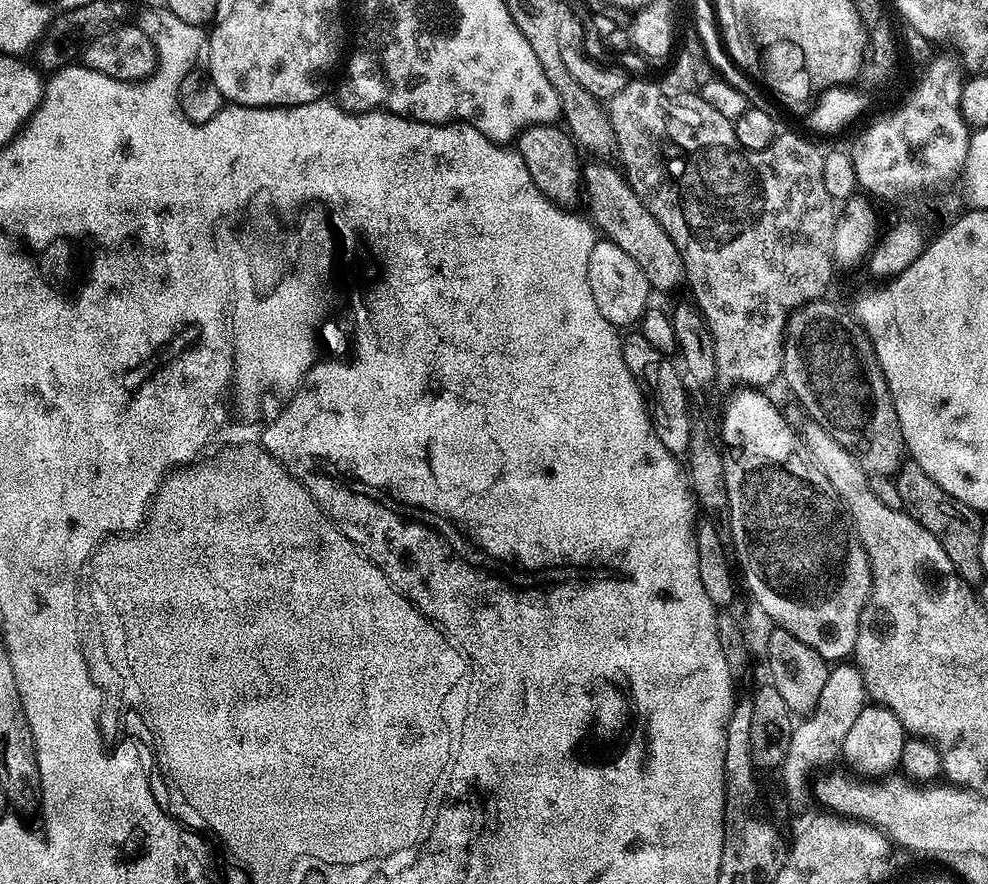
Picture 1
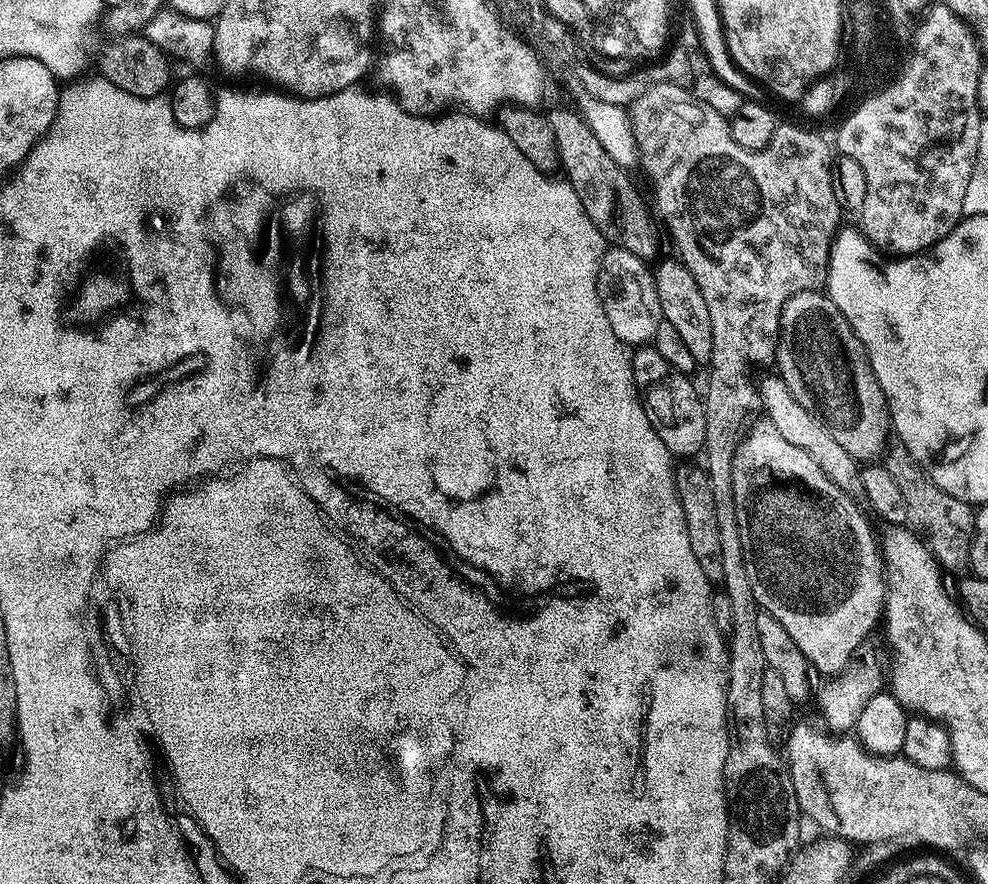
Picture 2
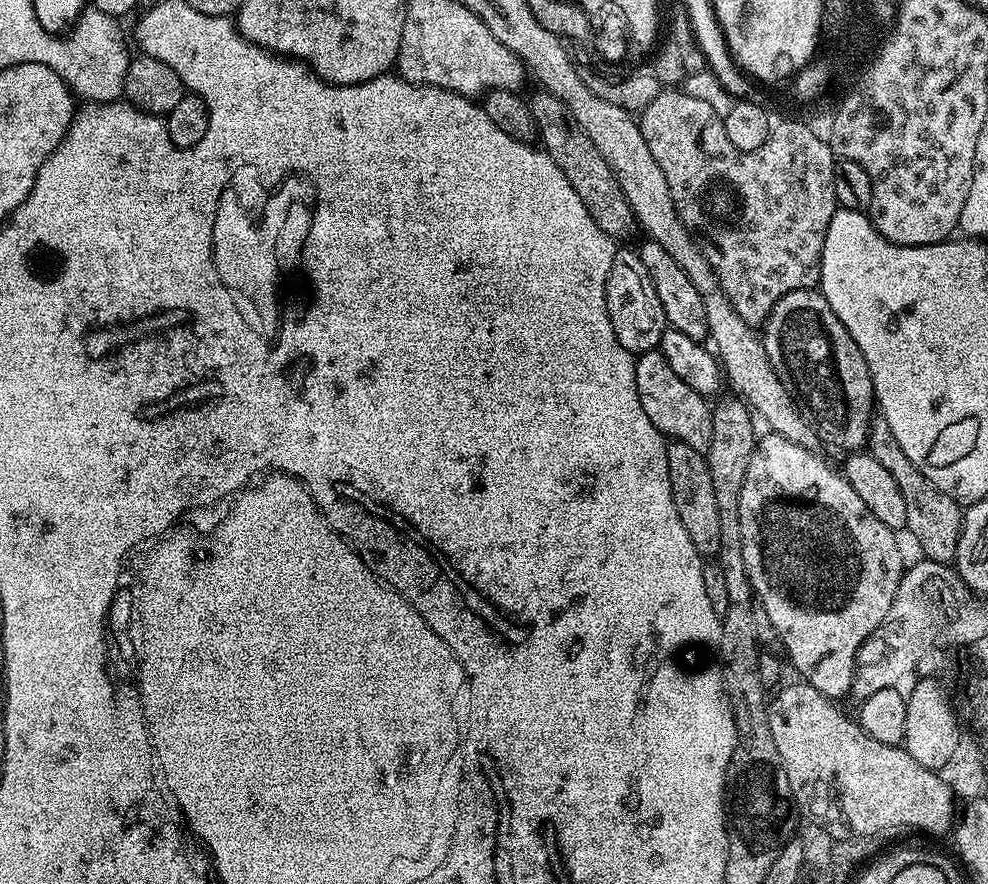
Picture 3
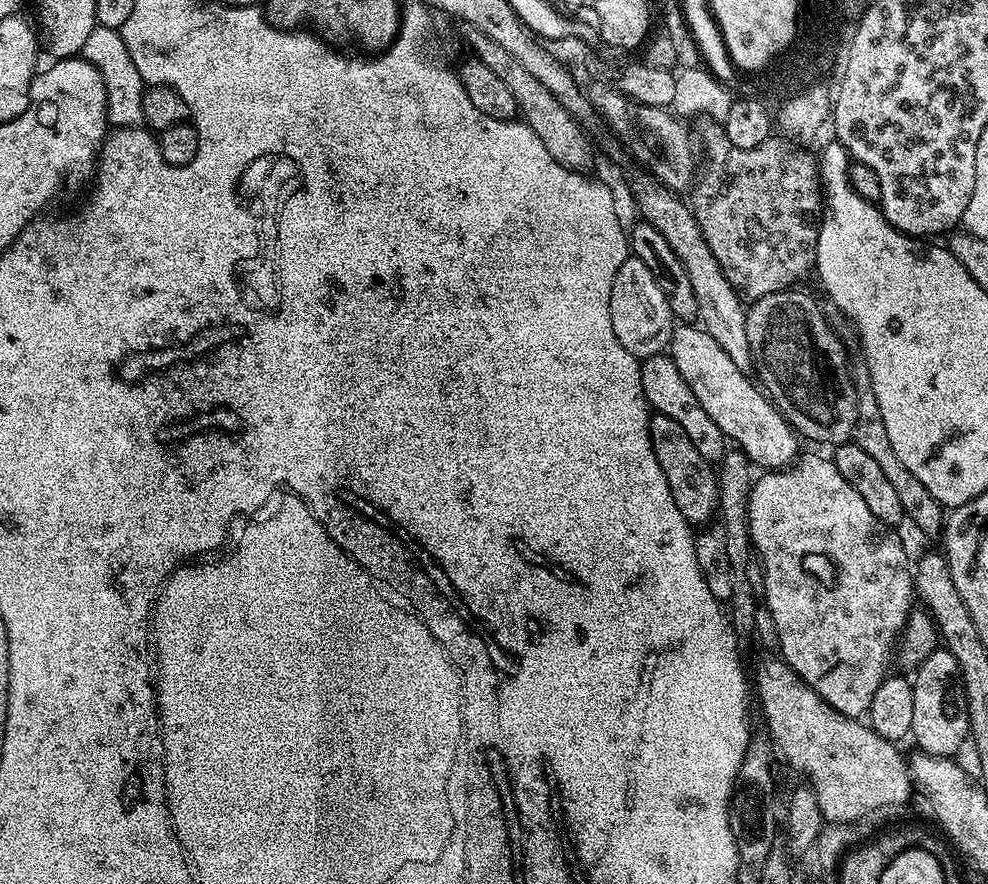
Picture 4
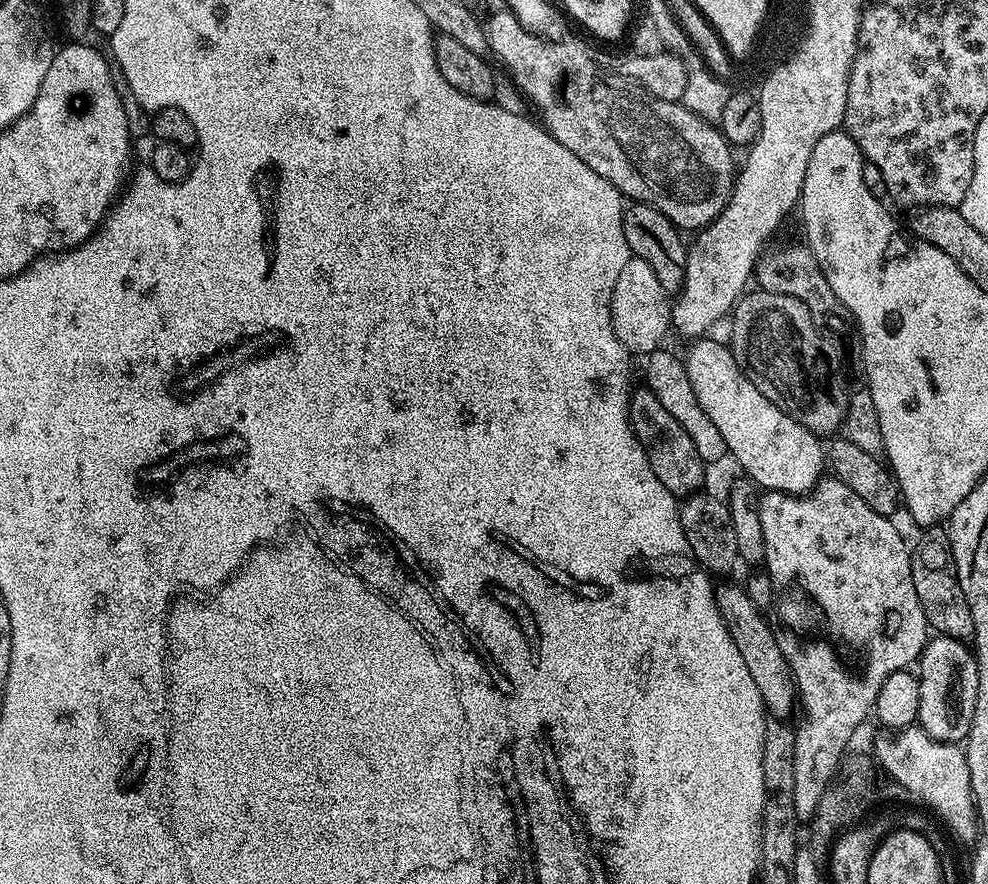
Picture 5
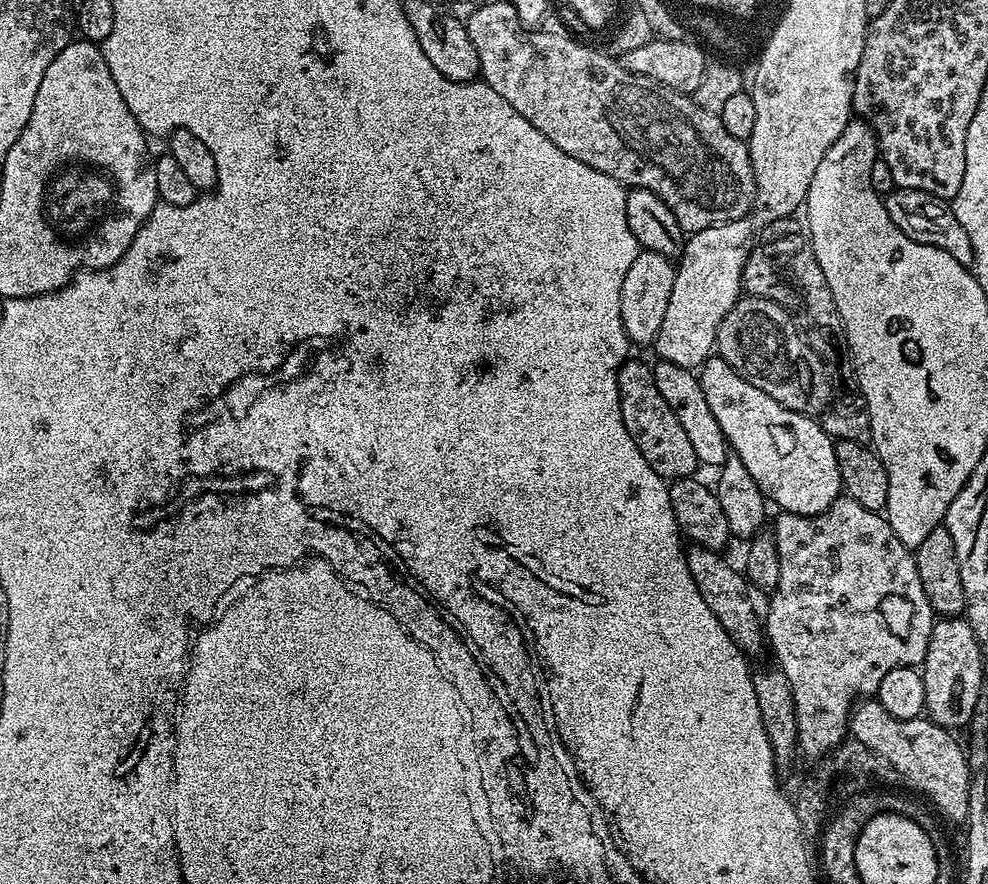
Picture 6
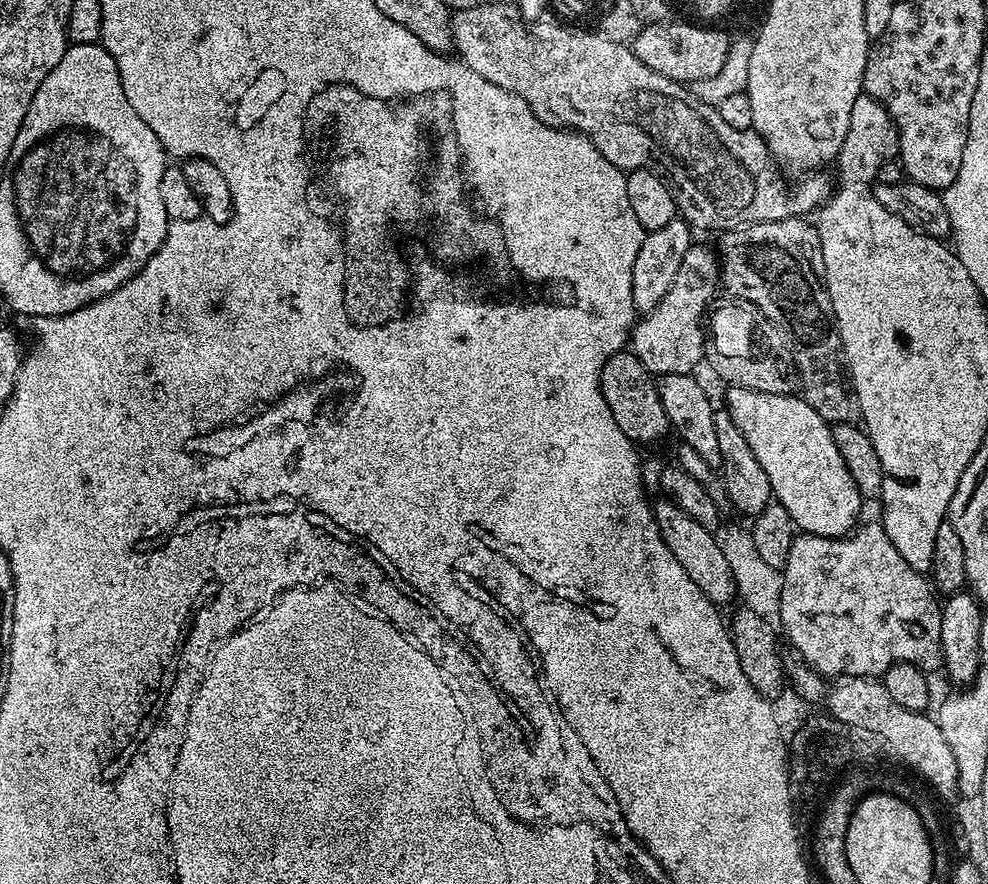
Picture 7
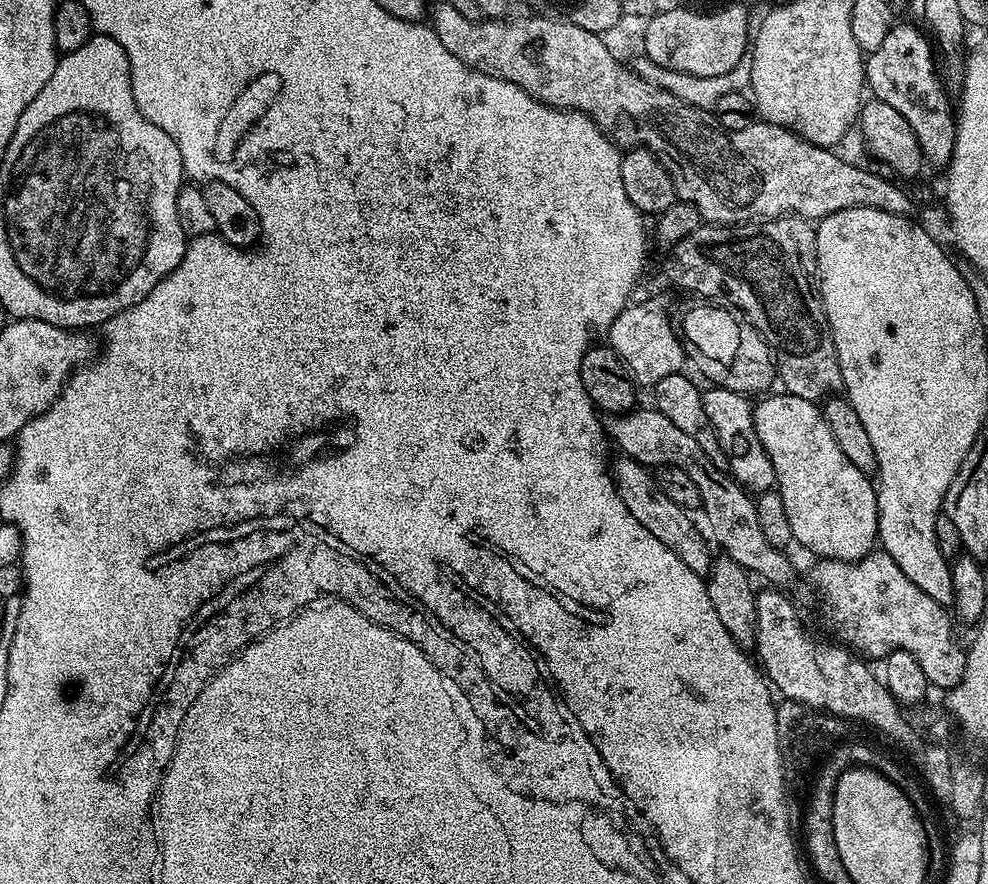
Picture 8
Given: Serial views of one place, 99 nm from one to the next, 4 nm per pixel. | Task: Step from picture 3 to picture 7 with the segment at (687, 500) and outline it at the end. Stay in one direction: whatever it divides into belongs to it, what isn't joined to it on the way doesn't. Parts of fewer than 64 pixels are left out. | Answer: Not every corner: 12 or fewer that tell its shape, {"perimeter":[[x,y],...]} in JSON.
{"perimeter":[[631,350],[606,358],[602,398],[640,446],[670,432],[657,377]]}

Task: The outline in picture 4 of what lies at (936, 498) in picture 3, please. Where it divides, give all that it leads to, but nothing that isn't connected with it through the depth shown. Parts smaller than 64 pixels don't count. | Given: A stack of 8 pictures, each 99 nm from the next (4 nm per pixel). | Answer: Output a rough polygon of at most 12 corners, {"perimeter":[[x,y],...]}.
{"perimeter":[[871,390],[856,393],[851,443],[862,446],[902,498],[917,530],[939,537],[945,509],[886,438]]}

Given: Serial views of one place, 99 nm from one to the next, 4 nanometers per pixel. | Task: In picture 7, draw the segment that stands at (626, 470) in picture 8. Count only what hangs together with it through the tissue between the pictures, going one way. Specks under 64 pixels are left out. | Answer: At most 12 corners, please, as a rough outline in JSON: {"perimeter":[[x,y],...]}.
{"perimeter":[[655,501],[662,542],[710,602],[735,601],[716,532]]}

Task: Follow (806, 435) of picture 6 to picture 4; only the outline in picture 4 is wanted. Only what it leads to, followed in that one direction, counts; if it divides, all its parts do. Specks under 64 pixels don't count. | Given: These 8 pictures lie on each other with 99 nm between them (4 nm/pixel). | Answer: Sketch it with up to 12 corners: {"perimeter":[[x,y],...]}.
{"perimeter":[[703,326],[666,352],[718,430],[764,470],[798,433]]}

